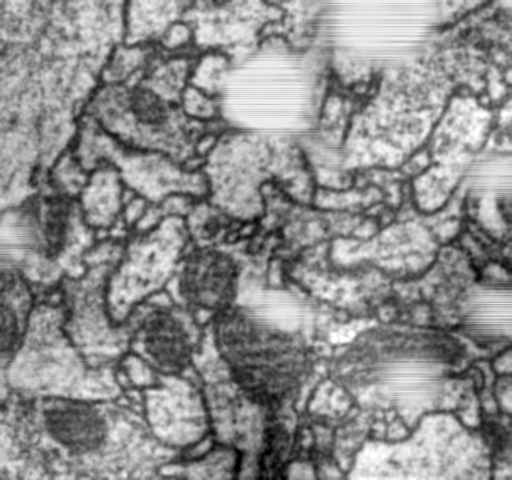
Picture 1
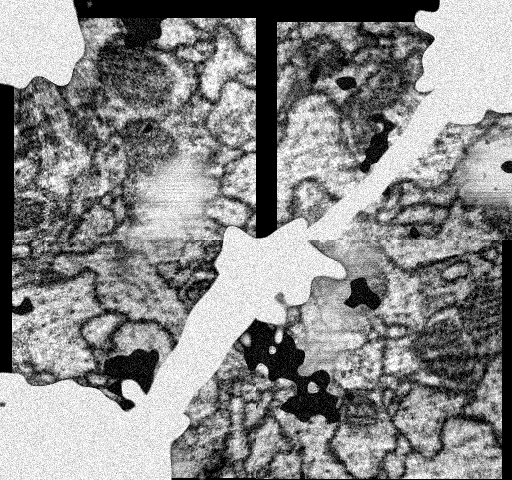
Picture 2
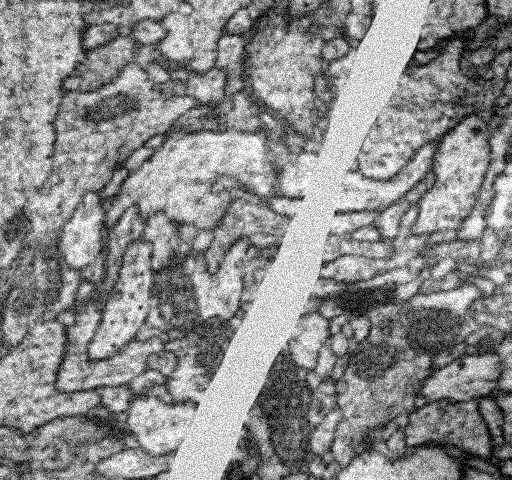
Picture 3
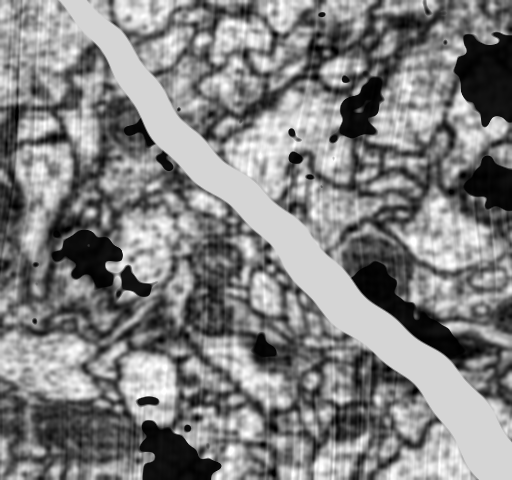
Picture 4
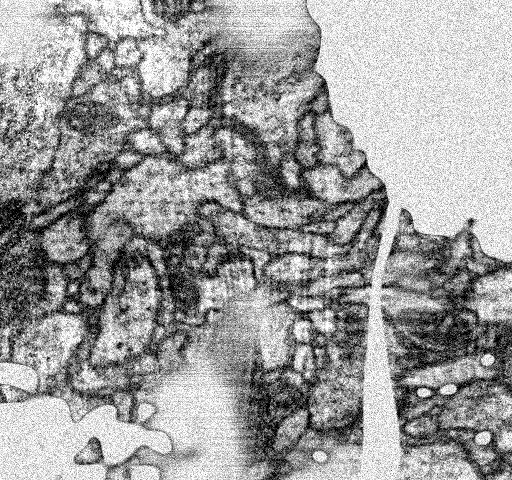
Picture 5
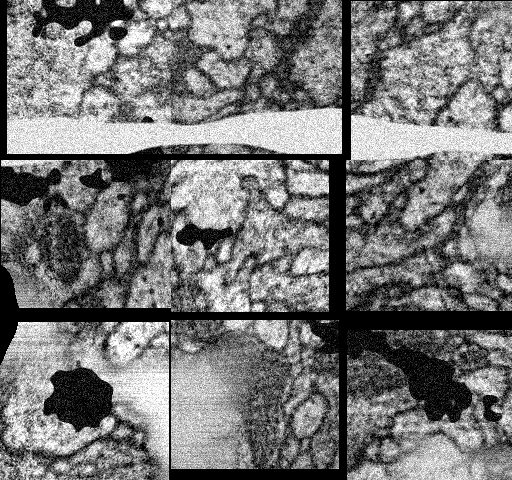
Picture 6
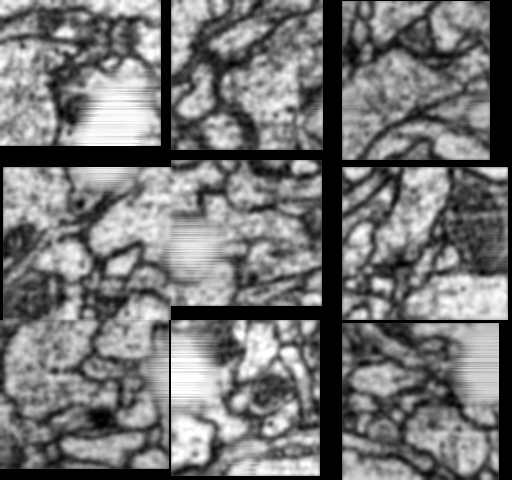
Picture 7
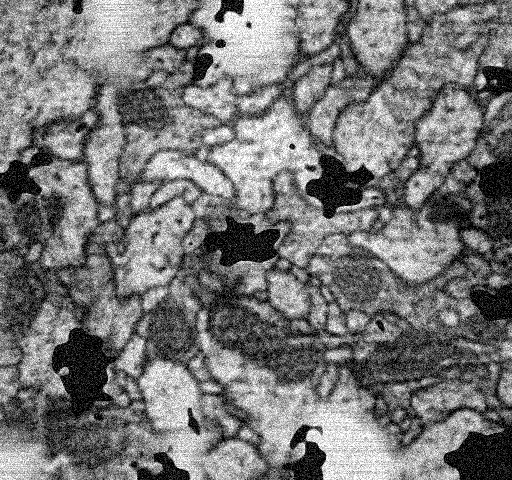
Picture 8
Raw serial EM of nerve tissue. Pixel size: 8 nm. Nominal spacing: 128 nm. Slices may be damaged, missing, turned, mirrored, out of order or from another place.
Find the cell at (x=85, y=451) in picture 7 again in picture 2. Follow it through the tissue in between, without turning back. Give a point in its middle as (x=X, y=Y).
(x=267, y=441)

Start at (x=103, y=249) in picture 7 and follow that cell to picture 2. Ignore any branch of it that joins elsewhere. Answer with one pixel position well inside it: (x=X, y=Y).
(x=314, y=149)

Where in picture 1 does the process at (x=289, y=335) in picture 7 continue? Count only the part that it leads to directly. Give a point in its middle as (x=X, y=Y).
(x=337, y=334)

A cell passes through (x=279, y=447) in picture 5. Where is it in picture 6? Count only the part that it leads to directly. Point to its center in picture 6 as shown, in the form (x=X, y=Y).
(x=309, y=419)

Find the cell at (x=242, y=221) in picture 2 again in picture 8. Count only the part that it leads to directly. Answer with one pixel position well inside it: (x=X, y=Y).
(x=168, y=165)

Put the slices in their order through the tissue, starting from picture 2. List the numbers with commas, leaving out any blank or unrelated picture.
2, 4, 8, 1, 6, 3, 5, 7

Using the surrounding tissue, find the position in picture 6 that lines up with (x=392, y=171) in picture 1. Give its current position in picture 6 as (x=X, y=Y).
(x=394, y=177)

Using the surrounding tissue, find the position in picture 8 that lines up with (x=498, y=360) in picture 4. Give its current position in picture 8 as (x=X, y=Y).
(x=482, y=371)

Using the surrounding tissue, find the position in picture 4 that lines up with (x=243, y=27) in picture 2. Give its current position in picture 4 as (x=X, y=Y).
(x=254, y=0)

